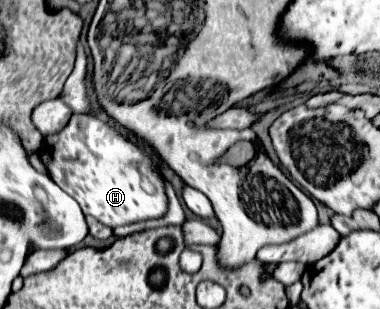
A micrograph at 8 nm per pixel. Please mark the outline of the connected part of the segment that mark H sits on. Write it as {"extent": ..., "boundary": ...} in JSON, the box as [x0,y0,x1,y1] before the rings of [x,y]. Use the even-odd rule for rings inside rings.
{"extent":[40,114,168,228],"boundary":[[[74,114],[62,132],[44,140],[40,156],[52,180],[80,204],[84,214],[94,216],[110,228],[166,214],[168,198],[158,176],[160,170],[152,158],[122,132],[116,132],[94,116]],[[68,158],[78,158],[82,162],[78,172],[68,172],[68,164],[62,164]]]}

